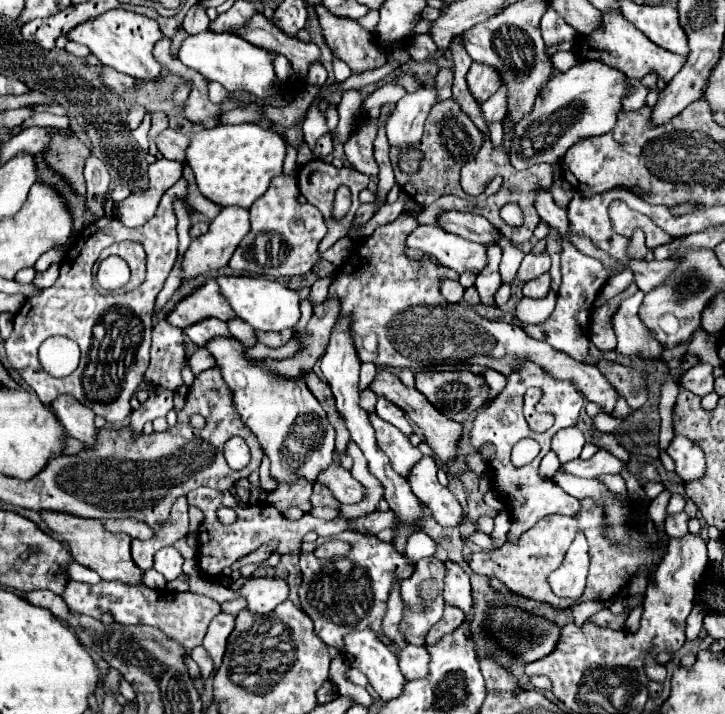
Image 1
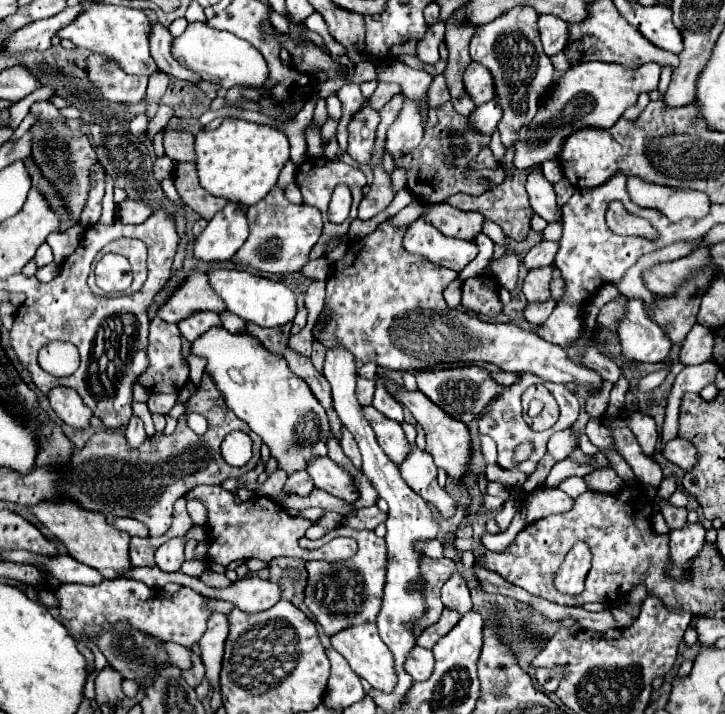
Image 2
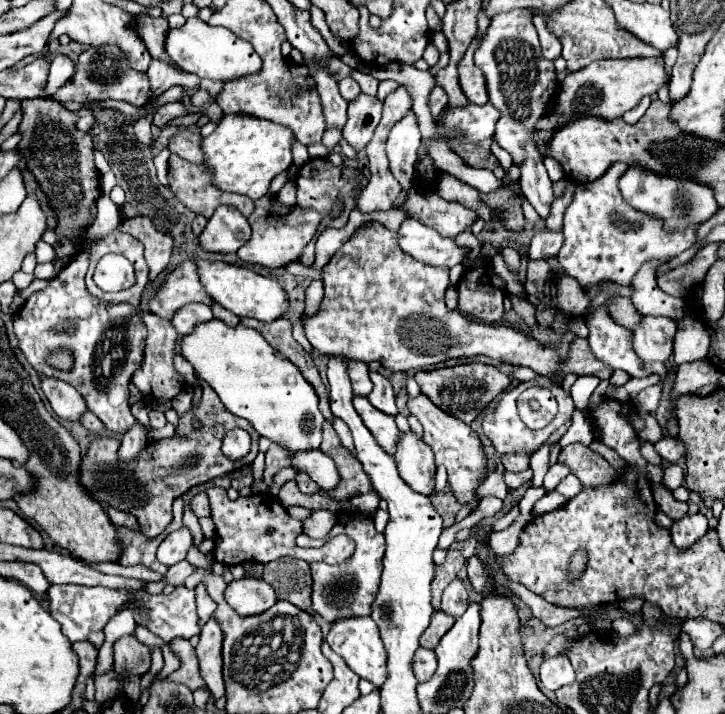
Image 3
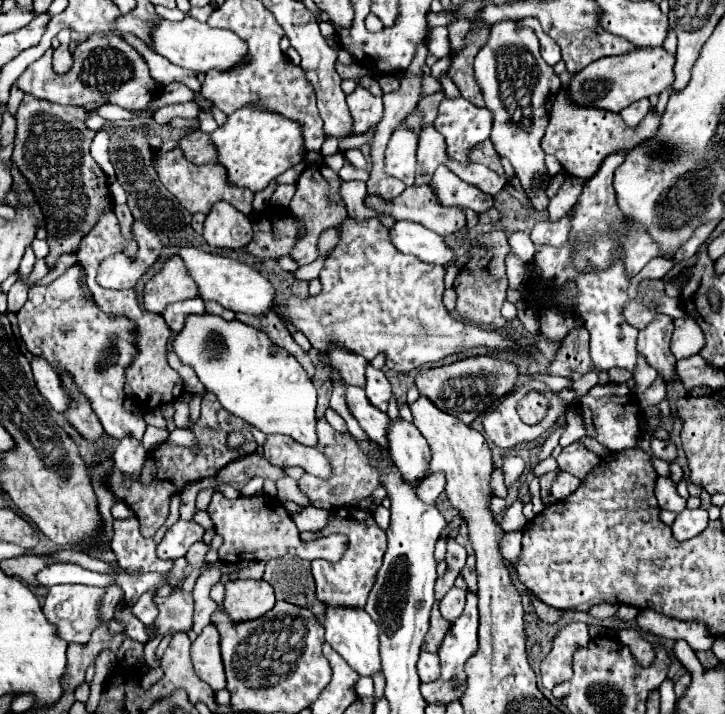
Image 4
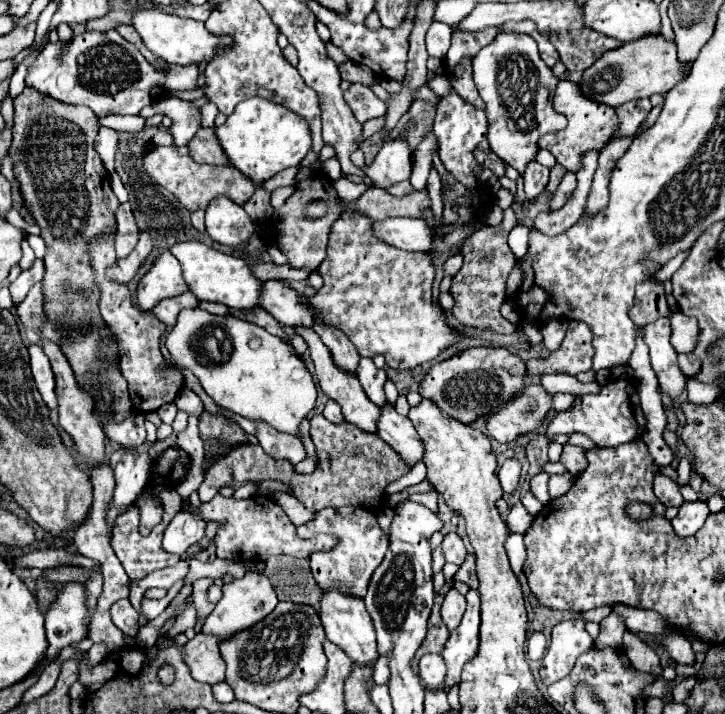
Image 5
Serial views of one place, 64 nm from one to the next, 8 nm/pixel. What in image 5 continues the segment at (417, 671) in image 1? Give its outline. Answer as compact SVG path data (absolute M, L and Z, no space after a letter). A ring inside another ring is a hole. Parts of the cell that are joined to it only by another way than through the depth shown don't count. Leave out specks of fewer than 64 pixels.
M424 654L418 662L418 674L426 686L438 688L444 682L446 666L440 654Z

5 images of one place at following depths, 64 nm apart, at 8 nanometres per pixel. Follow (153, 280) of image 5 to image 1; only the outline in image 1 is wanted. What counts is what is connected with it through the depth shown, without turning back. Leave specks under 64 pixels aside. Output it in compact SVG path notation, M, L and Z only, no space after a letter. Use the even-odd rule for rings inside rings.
M208 280L192 296L184 298L168 316L168 322L184 330L188 328L188 324L196 324L196 320L206 318L218 318L222 322L230 322L232 318L236 318L232 306L228 304L228 300L224 300L216 280Z

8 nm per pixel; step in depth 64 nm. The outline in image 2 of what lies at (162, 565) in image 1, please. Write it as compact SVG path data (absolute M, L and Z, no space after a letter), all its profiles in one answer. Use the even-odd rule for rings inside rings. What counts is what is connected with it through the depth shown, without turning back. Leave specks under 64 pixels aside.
M172 538L156 550L156 566L162 572L178 572L184 562L184 540Z

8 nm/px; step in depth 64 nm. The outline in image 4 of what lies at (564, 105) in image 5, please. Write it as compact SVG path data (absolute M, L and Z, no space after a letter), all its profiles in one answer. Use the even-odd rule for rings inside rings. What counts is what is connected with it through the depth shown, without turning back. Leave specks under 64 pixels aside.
M562 86L562 90L556 96L556 102L554 102L554 108L550 114L550 124L542 138L542 150L546 154L552 154L562 164L562 168L568 176L576 176L580 180L590 180L600 170L604 156L608 156L612 152L628 154L630 148L640 146L646 140L652 140L660 128L660 114L654 108L650 108L648 116L644 116L644 120L636 128L628 128L618 114L598 110L598 108L582 108L582 106L572 104L568 100L568 92L564 88L566 86Z

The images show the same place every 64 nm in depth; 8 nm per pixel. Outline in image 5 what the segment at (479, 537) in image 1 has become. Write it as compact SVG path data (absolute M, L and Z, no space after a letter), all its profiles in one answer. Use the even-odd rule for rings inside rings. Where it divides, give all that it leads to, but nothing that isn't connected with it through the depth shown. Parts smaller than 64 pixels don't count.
M510 534L506 540L506 552L510 558L510 568L518 576L522 574L522 564L526 560L526 548L524 548L524 536L522 534Z

